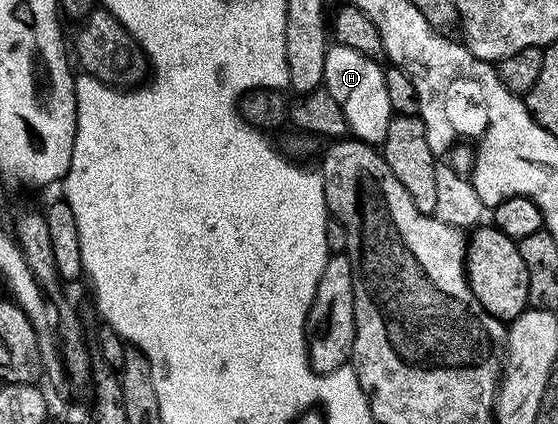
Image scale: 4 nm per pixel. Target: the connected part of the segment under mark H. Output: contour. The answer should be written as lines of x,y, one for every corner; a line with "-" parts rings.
335,42
325,54
325,78
323,87
341,106
345,114
350,135
356,140
364,140
366,144
382,145
385,134
389,130
389,122
393,115
391,109
391,92
387,89
387,80
376,61
365,54
357,54
349,46

